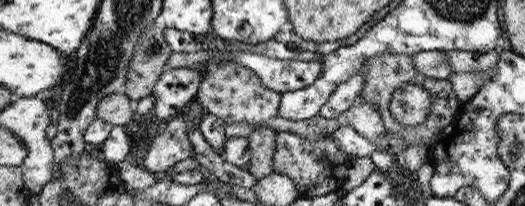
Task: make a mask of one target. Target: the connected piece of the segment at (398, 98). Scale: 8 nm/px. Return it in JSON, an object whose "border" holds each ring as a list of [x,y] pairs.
{"border":[[[405,82],[395,88],[389,109],[399,123],[410,132],[413,125],[421,125],[431,111],[431,96],[421,84]]]}

